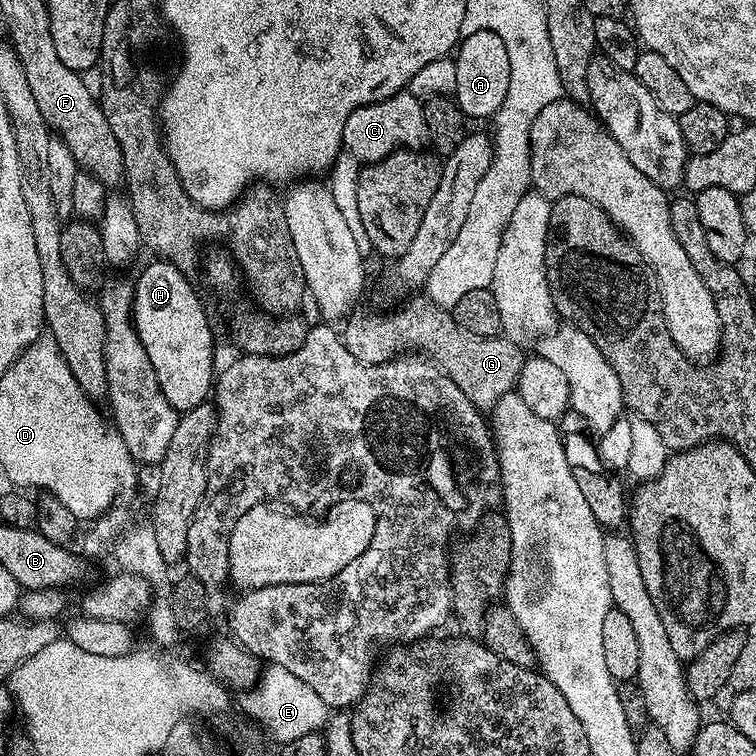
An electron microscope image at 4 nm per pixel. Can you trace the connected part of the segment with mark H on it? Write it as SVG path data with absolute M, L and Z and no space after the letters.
M163 258L153 259L153 264L148 264L140 272L140 277L134 280L134 291L132 294L132 323L136 326L136 333L142 342L142 346L146 350L146 354L150 358L150 366L154 366L154 374L158 378L158 386L162 390L162 394L166 394L166 402L170 402L170 406L174 406L177 412L183 414L190 411L194 406L205 403L209 399L210 393L214 388L214 372L212 376L212 328L208 325L208 316L204 313L204 304L196 297L196 292L192 289L192 284L186 277L180 273L181 269L175 264L169 264Z

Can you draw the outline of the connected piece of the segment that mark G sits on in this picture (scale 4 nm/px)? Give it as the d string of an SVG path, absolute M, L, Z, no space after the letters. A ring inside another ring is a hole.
M426 294L413 295L404 303L404 307L388 316L353 313L347 317L342 339L357 361L378 365L407 352L423 354L482 412L491 411L501 397L515 389L526 359L517 341L502 334L494 337L472 335L457 324L449 309L438 306Z

